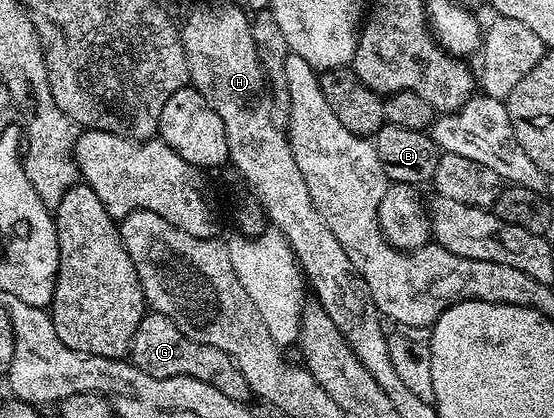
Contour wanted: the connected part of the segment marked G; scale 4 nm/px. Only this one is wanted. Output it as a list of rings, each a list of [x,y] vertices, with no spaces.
[[[147,313],[143,316],[139,321],[139,329],[135,329],[135,337],[131,337],[128,358],[133,366],[151,377],[166,379],[186,375],[210,383],[219,389],[219,393],[238,401],[248,400],[251,395],[247,381],[229,356],[211,345],[196,343],[194,339],[187,338],[165,315]]]

